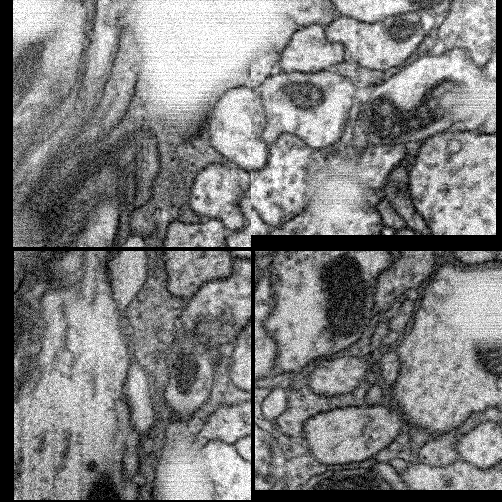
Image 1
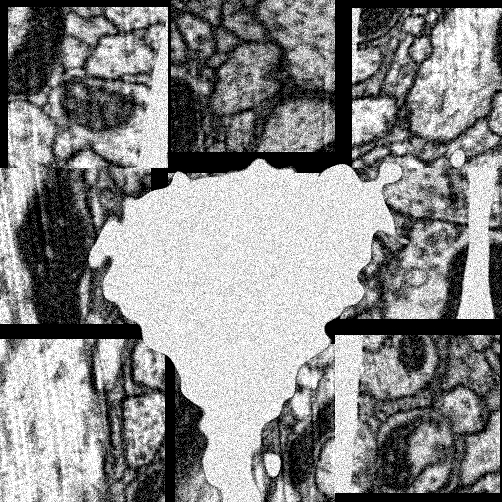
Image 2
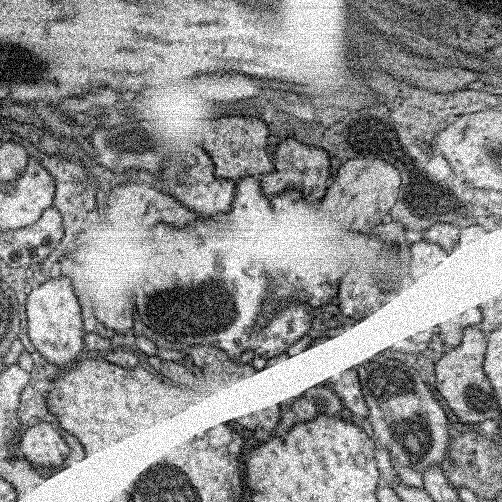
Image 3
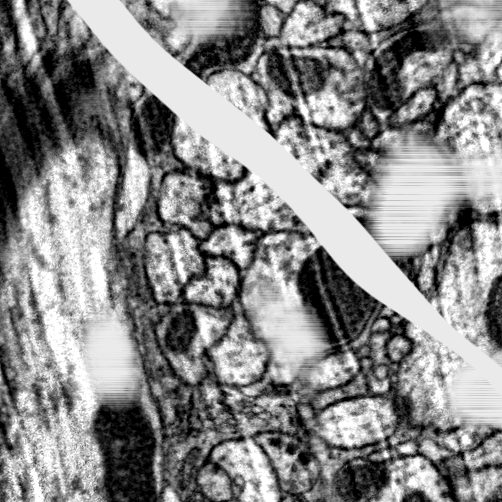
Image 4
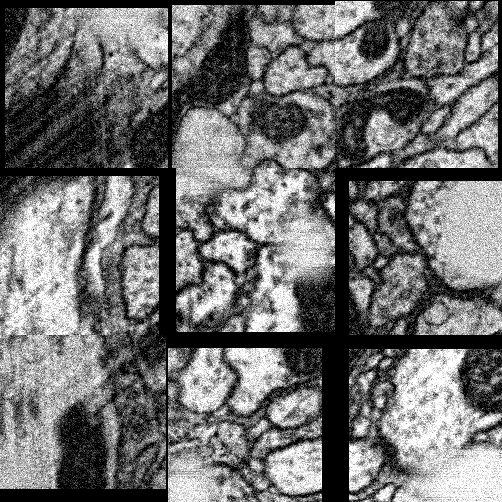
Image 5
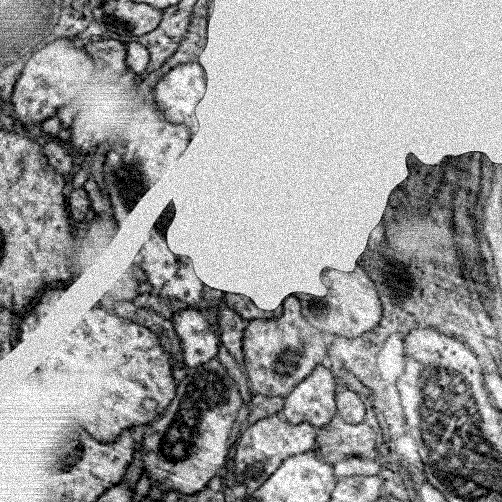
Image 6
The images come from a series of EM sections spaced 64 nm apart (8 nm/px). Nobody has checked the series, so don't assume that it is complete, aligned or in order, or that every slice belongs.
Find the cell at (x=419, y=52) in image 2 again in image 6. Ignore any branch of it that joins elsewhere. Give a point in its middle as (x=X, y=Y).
(x=58, y=160)

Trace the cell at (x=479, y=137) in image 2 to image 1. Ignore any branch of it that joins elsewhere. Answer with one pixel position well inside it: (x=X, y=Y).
(x=442, y=452)

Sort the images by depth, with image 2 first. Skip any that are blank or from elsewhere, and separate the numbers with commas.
2, 4, 5, 3, 1, 6

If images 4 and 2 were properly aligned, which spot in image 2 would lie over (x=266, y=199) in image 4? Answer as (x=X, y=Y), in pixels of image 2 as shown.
(x=420, y=185)

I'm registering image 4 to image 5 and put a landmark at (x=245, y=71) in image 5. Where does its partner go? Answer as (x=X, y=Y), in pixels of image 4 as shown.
(x=260, y=29)

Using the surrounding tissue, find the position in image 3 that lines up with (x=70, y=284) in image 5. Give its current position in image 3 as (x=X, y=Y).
(x=231, y=70)

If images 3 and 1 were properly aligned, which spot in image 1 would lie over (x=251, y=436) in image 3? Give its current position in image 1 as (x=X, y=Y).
(x=441, y=258)

